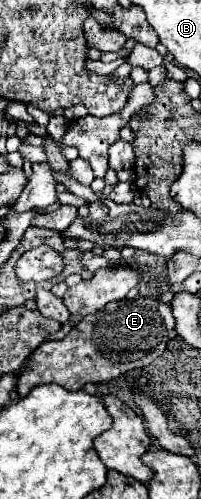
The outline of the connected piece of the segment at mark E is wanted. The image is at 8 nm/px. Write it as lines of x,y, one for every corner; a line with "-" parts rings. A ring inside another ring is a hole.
137,296
135,300
111,302
93,316
85,316
81,324
63,340
43,342
29,358
21,372
17,372
17,392
27,396
39,384
59,384
65,390
81,390
85,384
101,384
123,376
129,370
149,366
163,354
169,332
175,322
171,316
171,304
161,302
157,296
-
95,328
95,346
93,346

